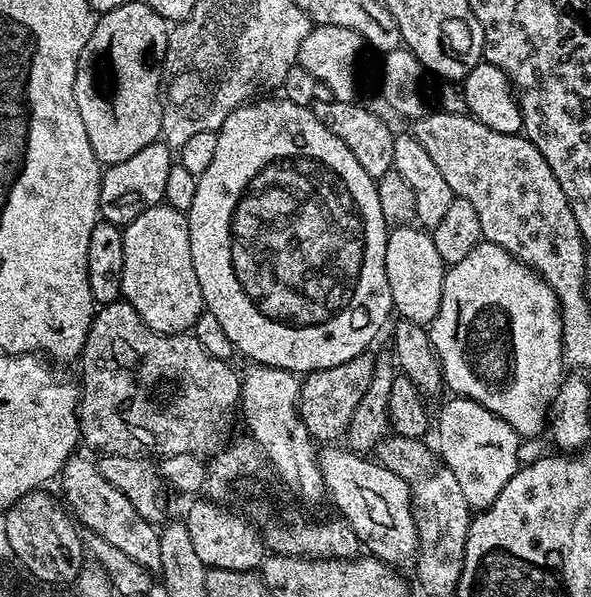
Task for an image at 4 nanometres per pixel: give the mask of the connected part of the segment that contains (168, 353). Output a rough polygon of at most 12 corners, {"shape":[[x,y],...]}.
{"shape":[[103,304],[80,357],[80,440],[198,454],[239,373],[193,334]]}

